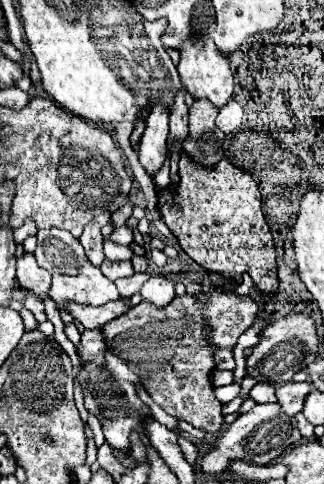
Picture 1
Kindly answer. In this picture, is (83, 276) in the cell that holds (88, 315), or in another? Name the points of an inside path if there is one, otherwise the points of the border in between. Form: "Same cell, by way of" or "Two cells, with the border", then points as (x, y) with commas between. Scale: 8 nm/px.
Two cells, with the border (53, 301), (72, 301), (79, 302), (80, 304), (91, 304), (92, 306), (101, 306), (102, 304), (121, 299)

